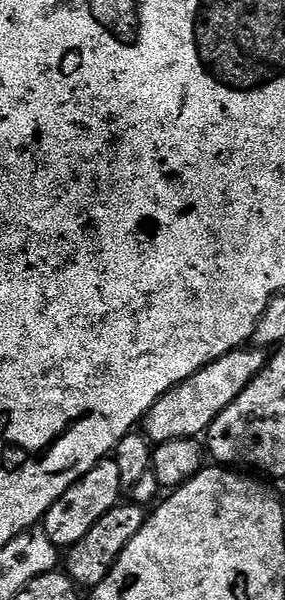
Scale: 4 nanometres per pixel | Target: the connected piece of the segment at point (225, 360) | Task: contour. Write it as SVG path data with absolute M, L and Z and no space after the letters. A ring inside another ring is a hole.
M240 348L213 360L208 366L202 366L189 380L177 384L169 392L165 392L147 410L147 417L141 423L142 433L148 442L158 444L177 440L178 438L194 438L206 435L207 430L245 392L245 388L260 374L267 363L269 354L263 348Z

